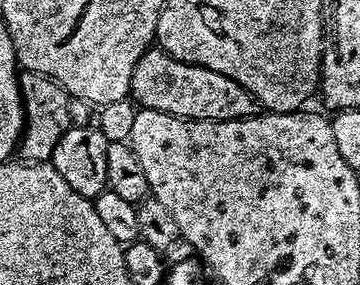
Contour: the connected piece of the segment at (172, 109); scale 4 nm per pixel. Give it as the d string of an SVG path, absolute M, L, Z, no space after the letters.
M157 47L147 49L136 63L130 80L129 96L135 106L164 111L188 121L235 121L253 117L260 109L258 100L240 83L236 83L236 79L228 79L228 75L220 75L220 71L190 65Z

